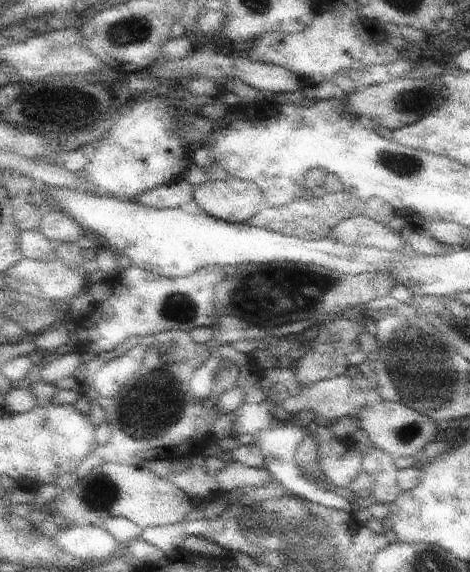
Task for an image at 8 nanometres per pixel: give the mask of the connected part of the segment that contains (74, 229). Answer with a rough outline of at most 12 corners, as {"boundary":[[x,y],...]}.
{"boundary":[[45,211],[41,231],[51,242],[76,243],[82,226],[61,211]]}

